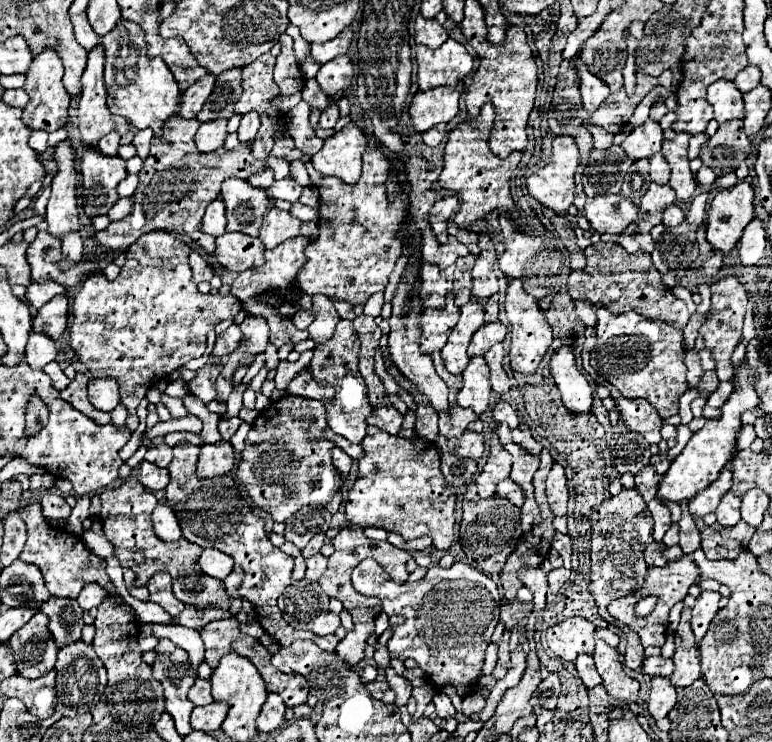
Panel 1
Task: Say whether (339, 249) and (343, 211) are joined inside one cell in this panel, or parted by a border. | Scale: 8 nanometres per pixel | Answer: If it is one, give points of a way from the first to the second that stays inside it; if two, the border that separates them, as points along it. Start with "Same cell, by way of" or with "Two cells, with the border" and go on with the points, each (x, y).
Same cell, by way of (339, 232)

